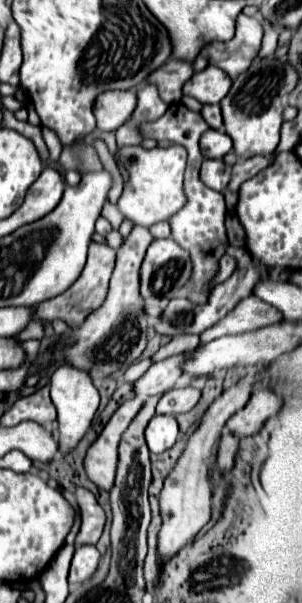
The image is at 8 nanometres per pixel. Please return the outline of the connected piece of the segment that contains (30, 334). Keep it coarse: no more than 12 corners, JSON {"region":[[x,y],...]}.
{"region":[[41,320],[29,322],[29,328],[17,336],[19,342],[45,336]]}

